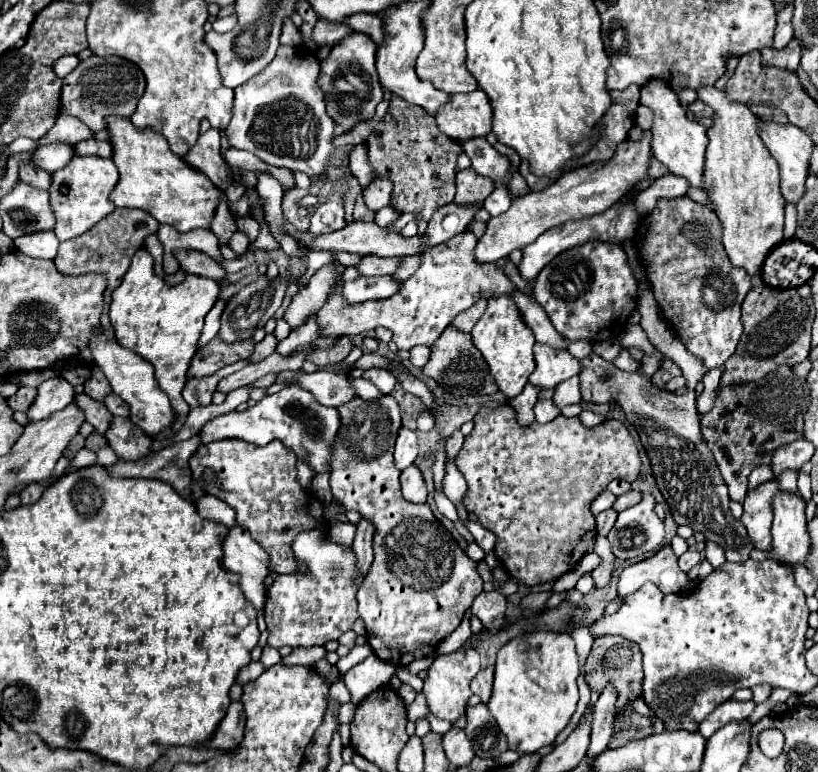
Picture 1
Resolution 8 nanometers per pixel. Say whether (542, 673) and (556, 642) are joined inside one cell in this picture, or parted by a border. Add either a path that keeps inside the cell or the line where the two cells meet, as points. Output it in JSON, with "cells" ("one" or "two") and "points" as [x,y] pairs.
{"cells":"one","points":[[547,658]]}

